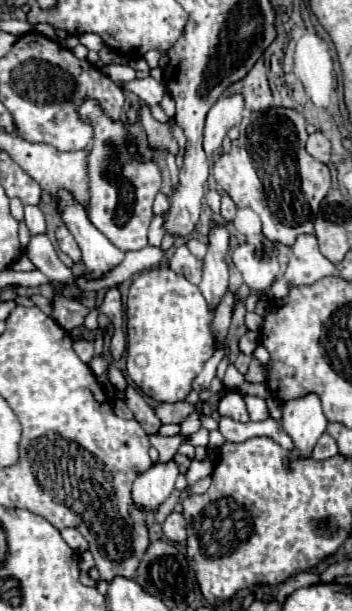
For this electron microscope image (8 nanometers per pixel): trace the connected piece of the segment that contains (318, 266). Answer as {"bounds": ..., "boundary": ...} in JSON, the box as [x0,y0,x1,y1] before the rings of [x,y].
{"bounds":[268,234,334,298],"boundary":[[[300,234],[292,246],[292,256],[286,274],[282,276],[282,280],[274,282],[274,286],[268,292],[272,292],[274,298],[282,298],[294,284],[314,284],[316,280],[332,274],[334,264],[322,256],[316,236]]]}

